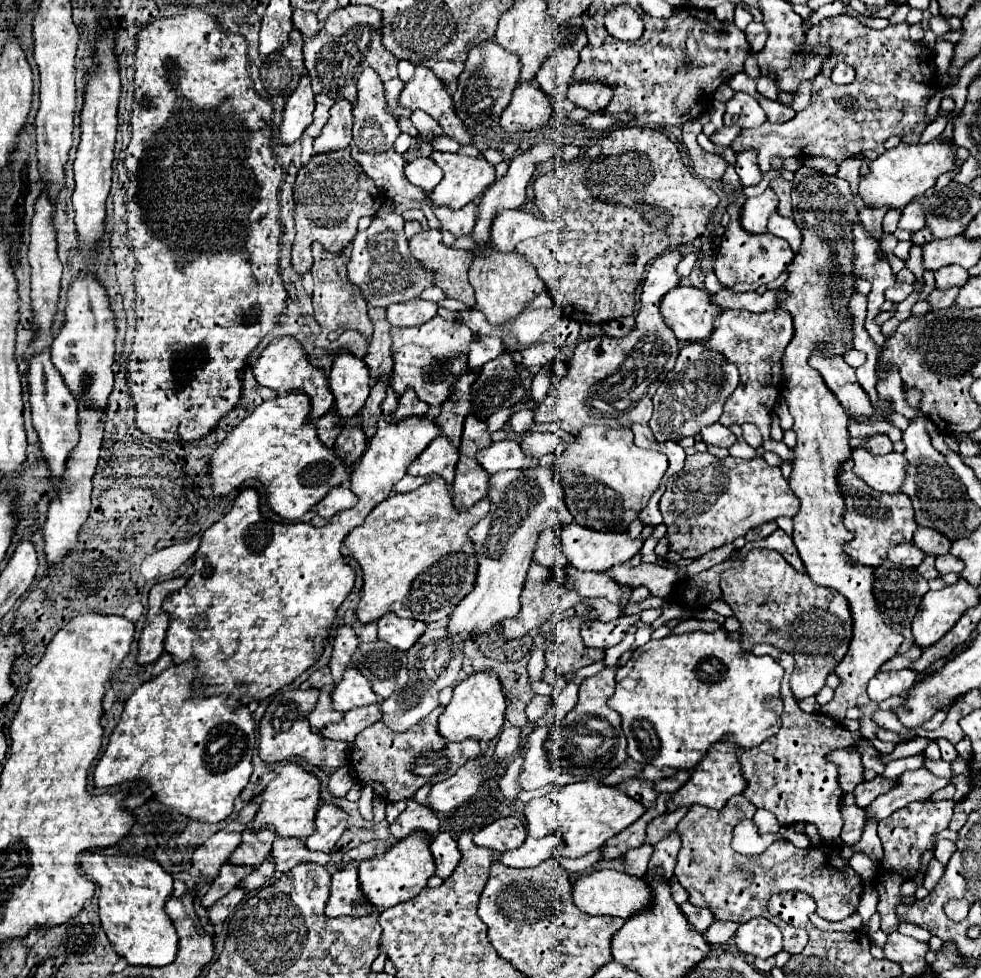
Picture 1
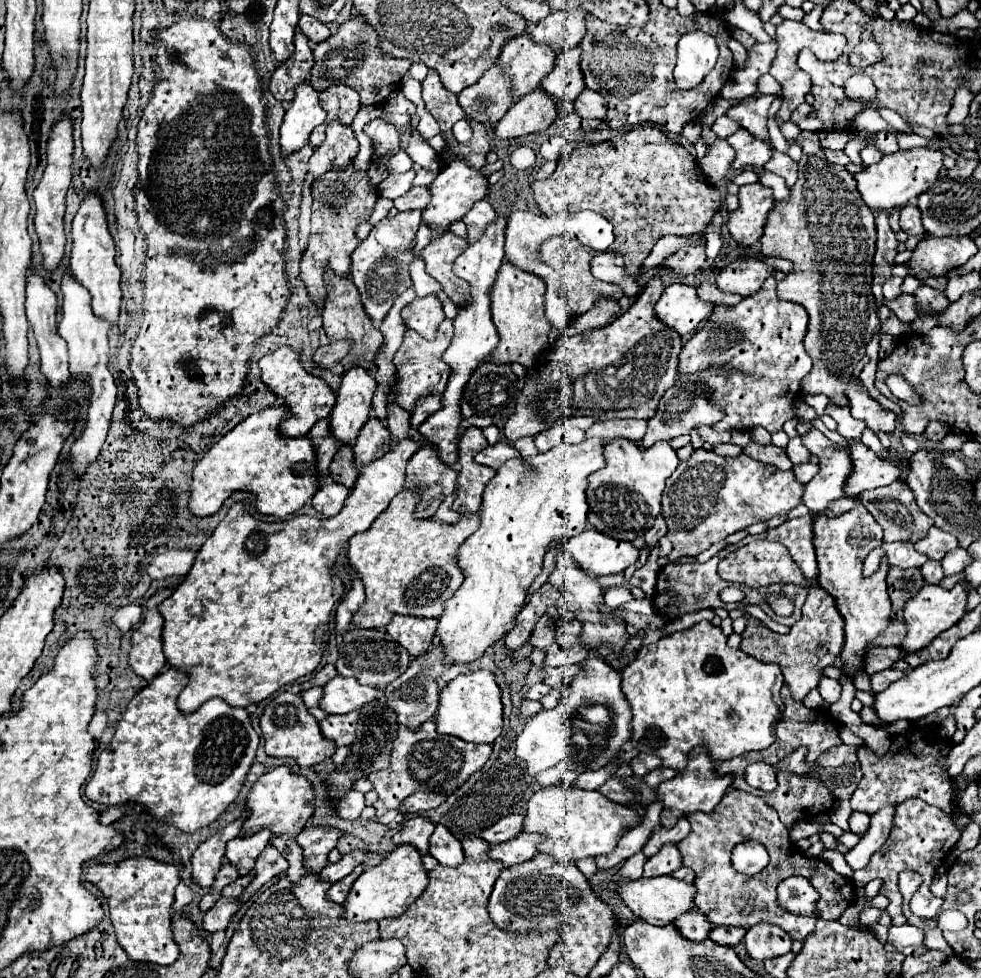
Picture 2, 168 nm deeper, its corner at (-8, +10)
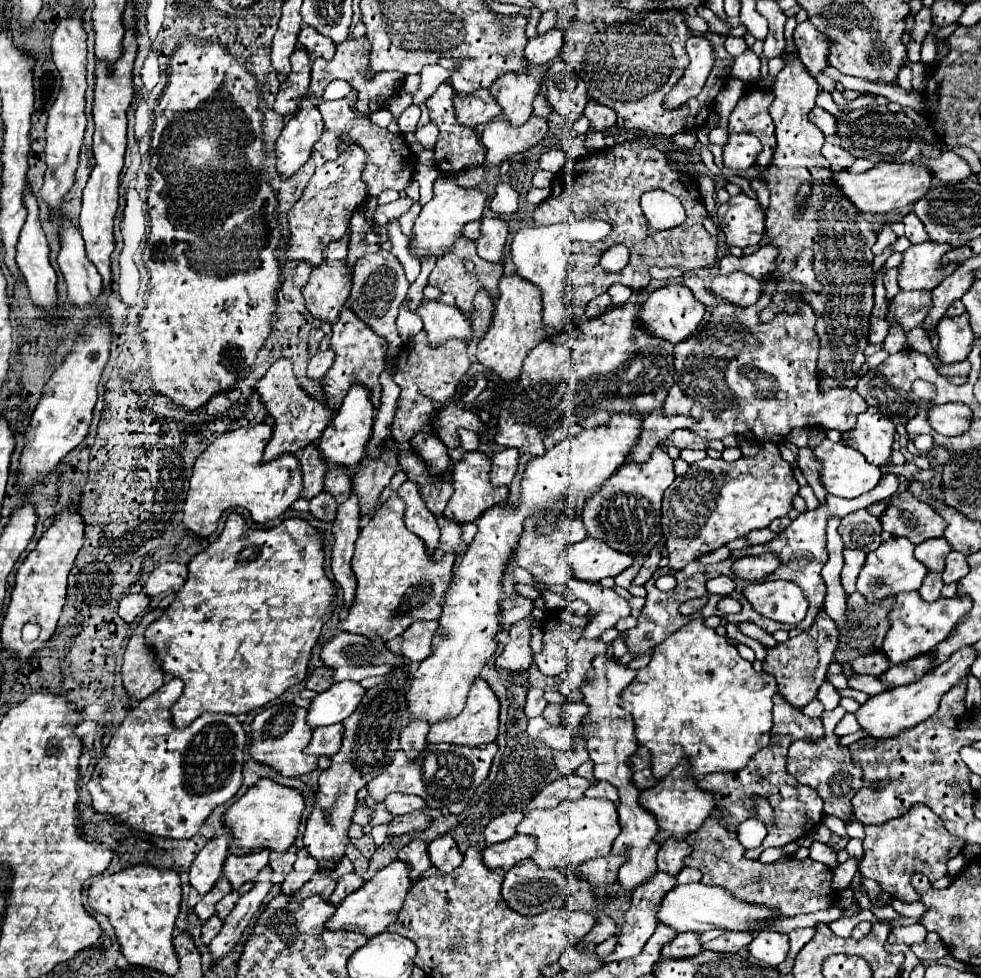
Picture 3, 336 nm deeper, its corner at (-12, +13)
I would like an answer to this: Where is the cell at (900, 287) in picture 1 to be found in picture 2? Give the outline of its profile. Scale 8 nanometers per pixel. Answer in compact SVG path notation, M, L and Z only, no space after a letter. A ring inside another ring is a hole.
M896 275L888 277L888 279L884 281L884 299L896 299L896 297L900 295L900 285L902 285L902 281L904 281L904 277L896 277Z

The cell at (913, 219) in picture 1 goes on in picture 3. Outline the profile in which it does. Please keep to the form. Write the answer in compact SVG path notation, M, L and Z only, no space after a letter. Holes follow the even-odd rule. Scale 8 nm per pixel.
M914 212L906 214L906 216L902 218L902 222L904 222L904 226L906 226L906 238L908 238L912 244L920 244L920 242L928 242L928 240L930 240L930 236L926 234L920 218L918 218Z

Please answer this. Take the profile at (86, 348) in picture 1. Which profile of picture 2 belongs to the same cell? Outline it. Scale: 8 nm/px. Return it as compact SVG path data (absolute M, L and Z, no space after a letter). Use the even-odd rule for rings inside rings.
M90 191L84 201L80 203L74 221L72 221L72 257L70 257L70 269L72 275L90 291L92 295L92 309L96 317L110 321L112 325L118 323L118 311L122 301L120 291L120 269L114 263L114 239L108 231L106 221L106 209L94 191Z

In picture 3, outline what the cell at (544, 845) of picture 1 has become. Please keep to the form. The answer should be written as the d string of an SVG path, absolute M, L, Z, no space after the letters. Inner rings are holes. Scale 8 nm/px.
M518 834L502 844L492 844L484 850L484 864L488 868L502 868L504 872L516 866L520 860L530 858L536 850L534 836Z

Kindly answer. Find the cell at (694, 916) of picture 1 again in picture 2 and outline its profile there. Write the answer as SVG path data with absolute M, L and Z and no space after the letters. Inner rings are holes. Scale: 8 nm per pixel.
M696 909L694 913L686 913L686 917L680 917L680 919L674 923L674 927L678 929L678 933L680 933L684 939L694 941L694 943L708 939L708 933L710 933L710 929L712 929L712 925L710 925L710 921L706 919L706 915L702 915L698 909Z

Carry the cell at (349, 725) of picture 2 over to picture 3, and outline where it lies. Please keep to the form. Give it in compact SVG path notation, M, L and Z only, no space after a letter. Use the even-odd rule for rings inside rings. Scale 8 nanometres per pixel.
M328 726L322 730L314 730L314 738L306 746L306 754L314 756L334 756L338 752L338 746L342 746L342 726Z

